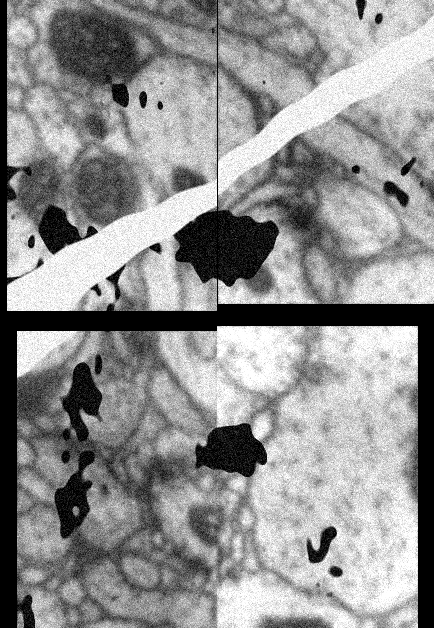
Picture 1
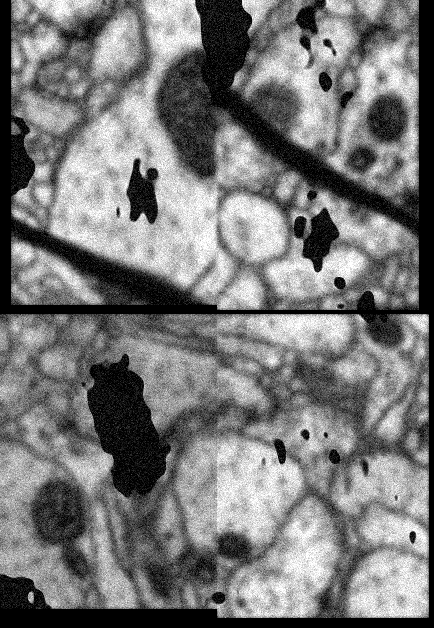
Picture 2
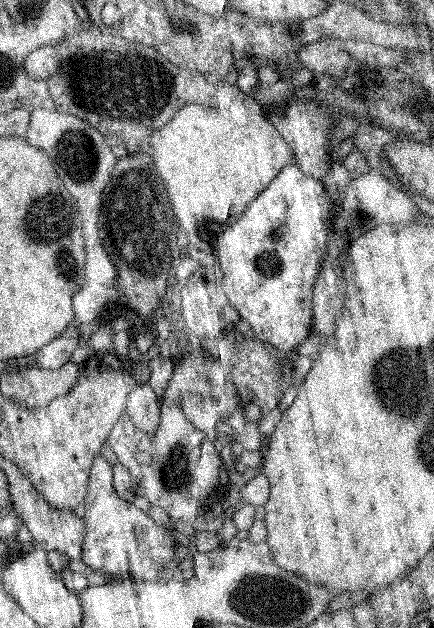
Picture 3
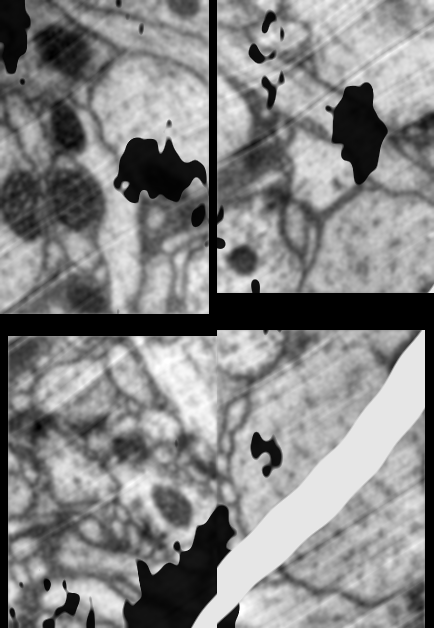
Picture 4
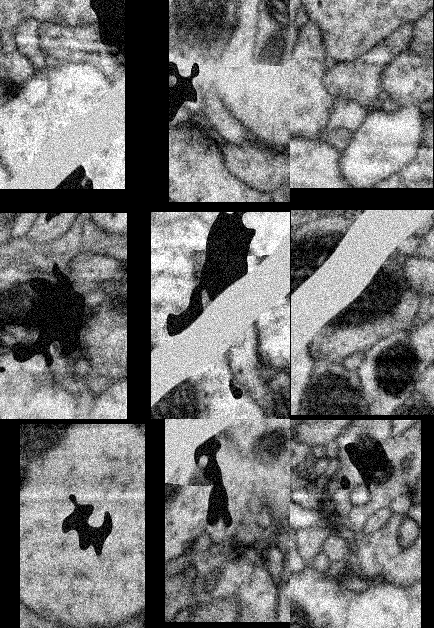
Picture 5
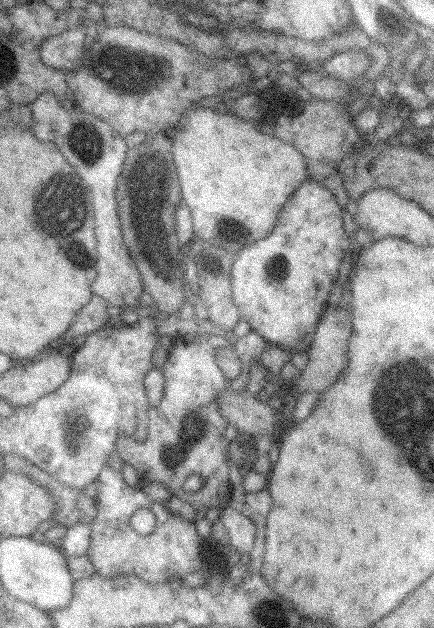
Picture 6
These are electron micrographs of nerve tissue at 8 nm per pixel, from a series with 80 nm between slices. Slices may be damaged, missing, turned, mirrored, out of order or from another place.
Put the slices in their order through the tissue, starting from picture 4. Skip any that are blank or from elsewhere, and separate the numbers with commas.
4, 1, 3, 5, 6, 2

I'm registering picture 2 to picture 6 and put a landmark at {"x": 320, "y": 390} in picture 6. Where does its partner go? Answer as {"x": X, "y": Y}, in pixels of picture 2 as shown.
{"x": 103, "y": 82}

